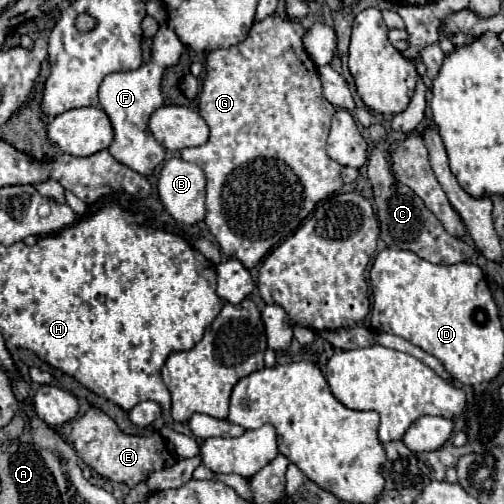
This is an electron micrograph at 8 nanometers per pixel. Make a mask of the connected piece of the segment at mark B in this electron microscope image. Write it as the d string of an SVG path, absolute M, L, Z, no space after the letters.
M169 159L157 181L157 193L163 207L179 223L199 223L205 217L205 175L195 163Z

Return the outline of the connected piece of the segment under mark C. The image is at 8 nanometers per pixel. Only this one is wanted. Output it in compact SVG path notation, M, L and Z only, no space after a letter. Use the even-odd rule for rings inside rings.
M373 149L371 155L369 155L367 175L369 175L371 185L373 185L373 201L377 205L377 219L379 219L381 239L385 241L387 247L413 251L415 255L419 255L421 259L427 259L429 263L453 265L453 263L469 261L469 257L475 253L475 249L471 249L463 239L459 239L455 235L449 235L445 231L443 223L425 207L425 203L409 187L401 185L391 175L389 163L379 149ZM457 251L459 251L459 255L457 255Z

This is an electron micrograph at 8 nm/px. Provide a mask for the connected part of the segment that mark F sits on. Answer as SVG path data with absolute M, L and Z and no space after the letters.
M167 25L159 27L159 31L153 35L153 45L151 45L151 61L143 63L135 71L119 71L119 73L109 73L101 87L99 87L99 103L101 109L109 115L115 139L109 147L109 153L123 165L131 167L133 171L141 175L151 175L157 165L165 159L165 149L155 141L151 135L147 123L149 117L155 109L163 105L163 95L161 95L161 77L167 67L173 63L177 65L179 57L183 51L183 43L177 39L175 31L169 29Z

